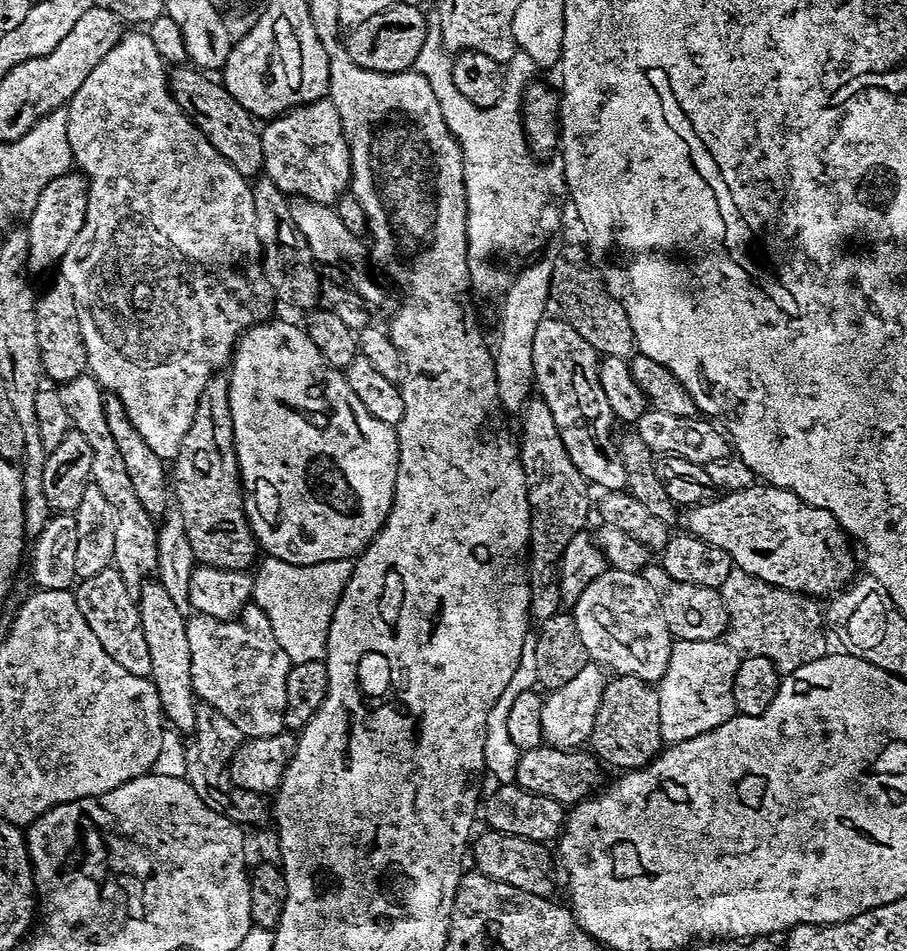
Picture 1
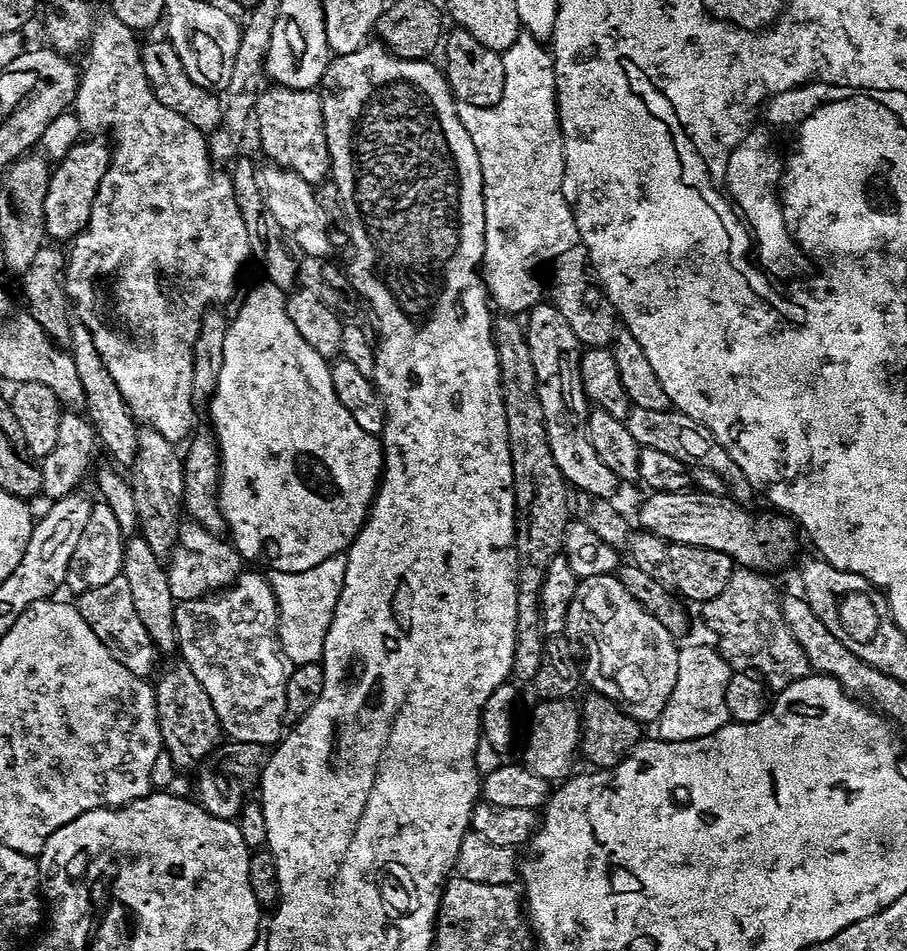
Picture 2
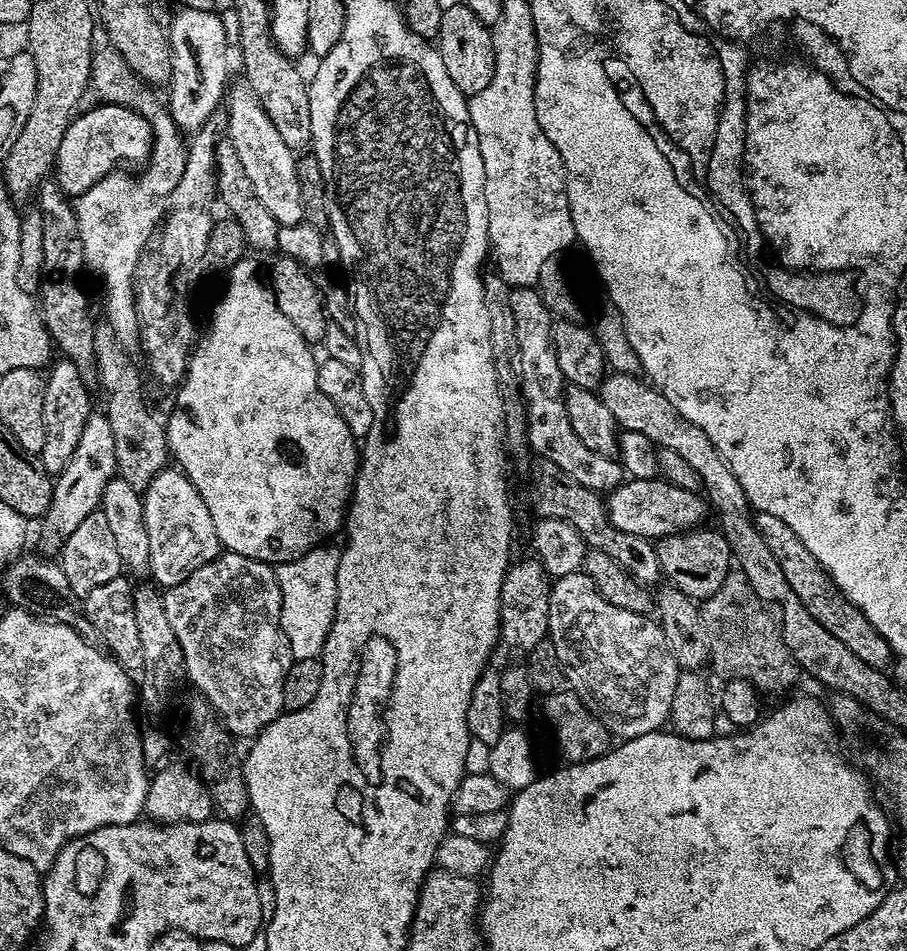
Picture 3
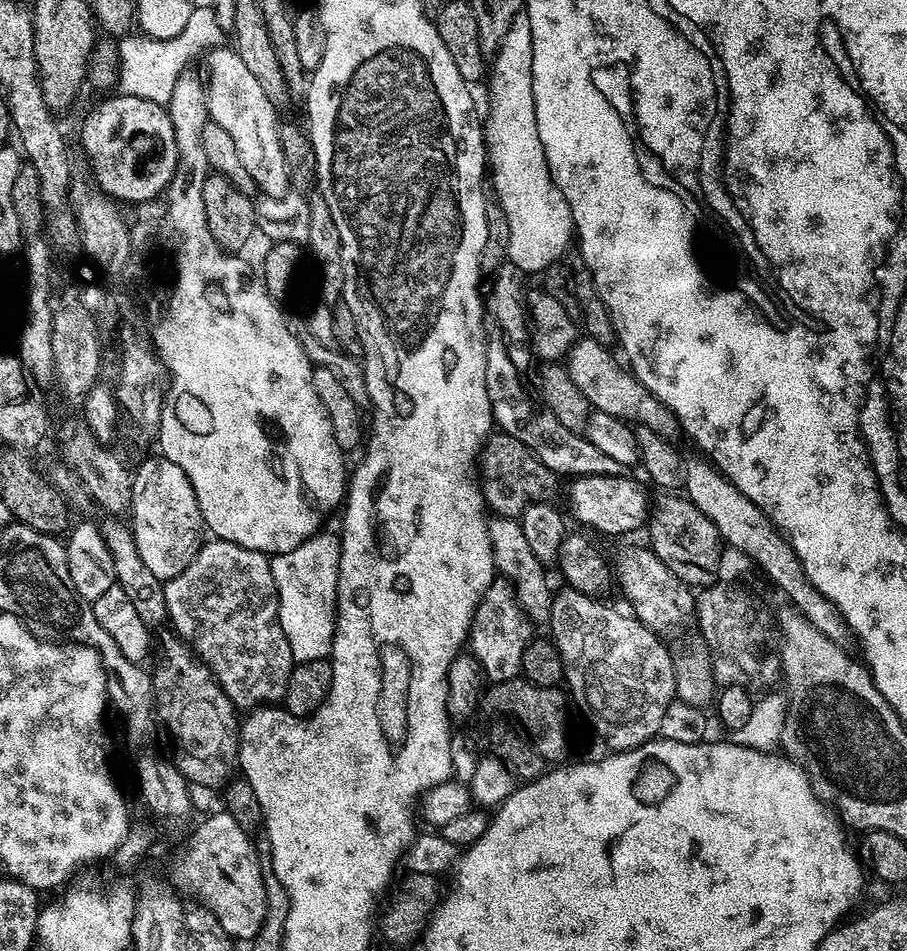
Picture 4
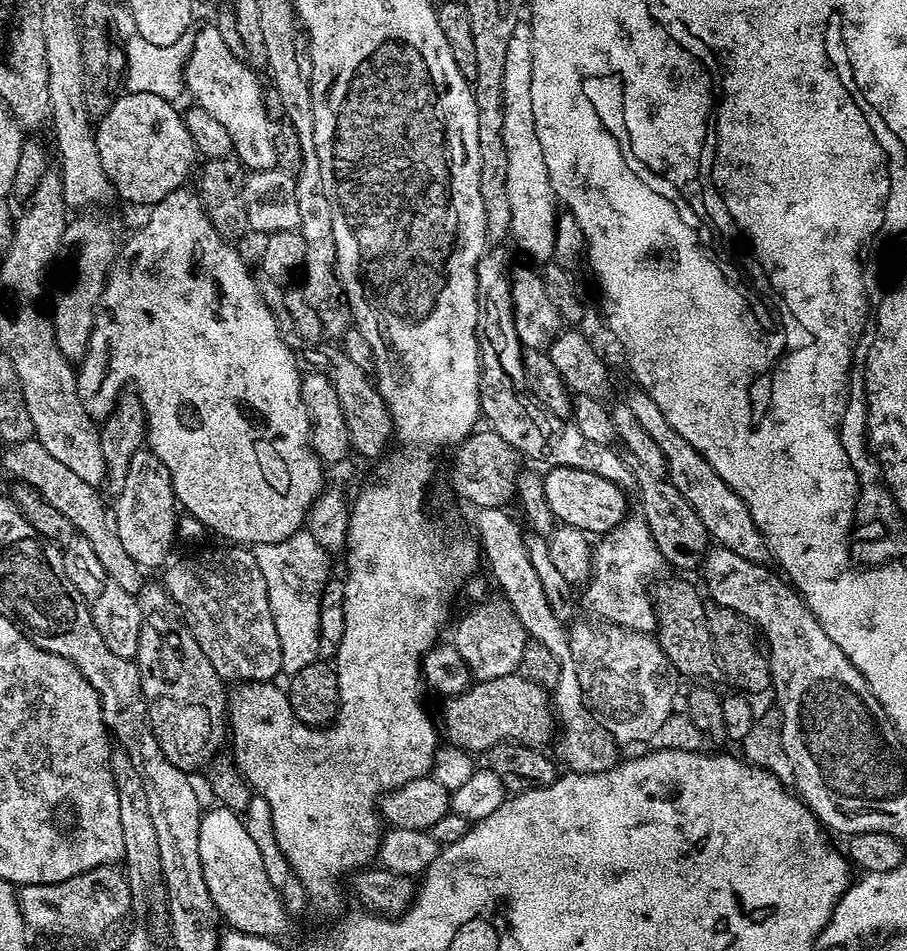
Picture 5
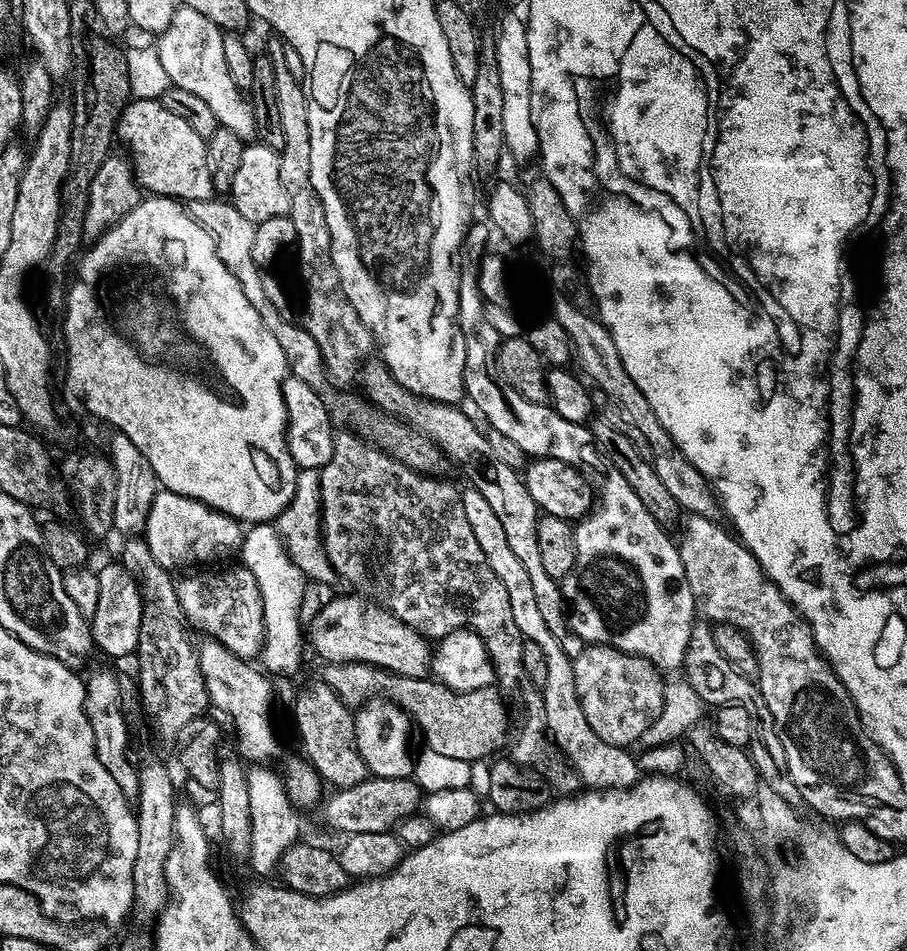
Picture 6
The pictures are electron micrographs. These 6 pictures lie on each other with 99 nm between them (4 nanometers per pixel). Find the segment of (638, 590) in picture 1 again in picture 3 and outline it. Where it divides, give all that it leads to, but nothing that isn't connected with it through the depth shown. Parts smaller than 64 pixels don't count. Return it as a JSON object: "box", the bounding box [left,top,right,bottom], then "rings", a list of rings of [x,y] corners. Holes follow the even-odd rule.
{"box":[548,570,682,741],"rings":[[[582,570],[555,577],[548,593],[548,636],[554,650],[558,650],[567,687],[579,694],[588,709],[605,721],[609,733],[620,736],[616,738],[621,741],[650,734],[669,723],[675,686],[682,673],[659,623],[648,619],[652,618],[643,612],[622,610],[606,602],[596,583]]]}

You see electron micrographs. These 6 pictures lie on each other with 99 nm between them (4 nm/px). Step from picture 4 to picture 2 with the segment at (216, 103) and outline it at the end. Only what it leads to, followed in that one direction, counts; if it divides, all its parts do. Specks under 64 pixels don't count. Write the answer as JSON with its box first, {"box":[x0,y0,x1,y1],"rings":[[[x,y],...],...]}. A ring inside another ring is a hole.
{"box":[259,166,333,257],"rings":[[[268,166],[268,169],[259,173],[260,193],[265,206],[274,214],[284,231],[285,237],[291,243],[301,248],[300,252],[307,256],[327,257],[333,251],[331,240],[328,238],[328,219],[316,197],[316,188],[308,184],[298,174],[289,172],[279,166]]]}

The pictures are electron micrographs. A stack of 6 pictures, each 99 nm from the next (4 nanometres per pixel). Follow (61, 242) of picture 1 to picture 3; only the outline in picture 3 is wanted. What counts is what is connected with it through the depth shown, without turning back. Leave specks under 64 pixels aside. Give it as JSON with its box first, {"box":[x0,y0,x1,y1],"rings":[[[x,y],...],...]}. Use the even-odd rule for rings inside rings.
{"box":[54,102,152,198],"rings":[[[100,102],[97,105],[89,112],[81,111],[70,121],[66,134],[62,134],[62,146],[58,146],[56,151],[54,180],[69,198],[90,190],[90,186],[102,177],[117,171],[123,160],[129,160],[132,164],[143,163],[152,155],[152,127],[141,112],[124,104]]]}

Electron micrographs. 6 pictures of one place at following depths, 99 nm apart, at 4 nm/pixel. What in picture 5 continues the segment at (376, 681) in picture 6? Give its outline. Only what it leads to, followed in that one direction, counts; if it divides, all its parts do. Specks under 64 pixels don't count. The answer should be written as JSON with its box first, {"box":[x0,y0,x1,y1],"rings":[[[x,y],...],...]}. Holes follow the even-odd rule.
{"box":[442,674,558,754],"rings":[[[513,674],[502,678],[490,678],[489,680],[476,680],[460,696],[450,696],[443,701],[444,704],[444,728],[442,724],[442,736],[449,745],[469,754],[484,754],[488,748],[504,741],[522,744],[531,750],[544,750],[553,743],[558,731],[556,714],[552,710],[549,689],[542,686],[534,686],[525,676]]]}

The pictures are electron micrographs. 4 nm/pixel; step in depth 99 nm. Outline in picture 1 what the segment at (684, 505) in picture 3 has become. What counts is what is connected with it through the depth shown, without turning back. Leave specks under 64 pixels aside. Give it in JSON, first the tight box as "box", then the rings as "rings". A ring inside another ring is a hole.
{"box":[687,482,857,598],"rings":[[[758,482],[753,488],[730,492],[708,504],[689,507],[687,512],[687,531],[691,535],[726,550],[731,554],[735,567],[746,570],[746,574],[762,578],[762,582],[770,582],[791,592],[821,598],[820,596],[831,597],[839,593],[857,575],[856,560],[848,549],[850,537],[840,527],[834,514],[830,514],[830,510],[822,510],[818,506],[802,502],[802,498],[798,498],[798,494],[794,494],[789,488],[775,488],[773,484]]]}

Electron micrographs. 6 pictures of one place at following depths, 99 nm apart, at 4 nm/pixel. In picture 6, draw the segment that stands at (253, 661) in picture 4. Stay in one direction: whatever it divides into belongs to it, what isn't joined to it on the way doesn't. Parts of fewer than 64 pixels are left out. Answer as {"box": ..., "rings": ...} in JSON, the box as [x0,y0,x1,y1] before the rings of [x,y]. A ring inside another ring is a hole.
{"box":[177,566,264,661],"rings":[[[243,566],[224,568],[221,572],[196,570],[185,580],[177,579],[178,602],[184,611],[187,623],[207,639],[217,640],[221,648],[240,660],[255,661],[263,650],[264,626],[262,596],[254,574]]]}

